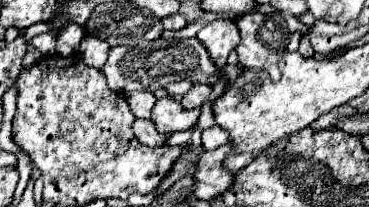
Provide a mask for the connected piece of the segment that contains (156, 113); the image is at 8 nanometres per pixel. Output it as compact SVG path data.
M159 98L153 106L151 120L163 130L163 132L179 132L191 128L199 118L199 110L185 110L181 104L177 104L173 98Z

